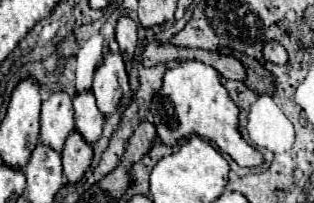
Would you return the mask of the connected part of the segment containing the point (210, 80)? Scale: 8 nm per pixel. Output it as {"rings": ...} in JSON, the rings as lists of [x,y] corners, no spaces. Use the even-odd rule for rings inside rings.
{"rings":[[[182,61],[168,69],[164,75],[164,85],[152,101],[152,121],[164,145],[174,147],[178,141],[198,135],[212,141],[220,151],[228,153],[240,167],[258,167],[264,163],[264,155],[242,139],[238,115],[240,109],[220,83],[220,73],[202,61]]]}

